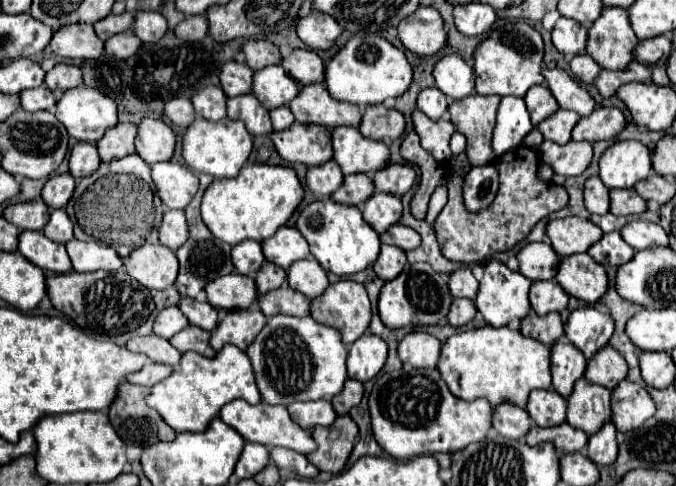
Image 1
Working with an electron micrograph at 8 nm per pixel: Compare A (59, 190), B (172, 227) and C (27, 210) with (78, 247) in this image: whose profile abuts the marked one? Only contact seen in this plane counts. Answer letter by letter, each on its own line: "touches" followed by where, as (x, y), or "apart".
A: apart
B: apart
C: apart

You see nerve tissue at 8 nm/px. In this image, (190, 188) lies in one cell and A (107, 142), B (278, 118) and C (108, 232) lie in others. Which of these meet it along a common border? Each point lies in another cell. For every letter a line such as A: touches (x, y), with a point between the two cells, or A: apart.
A: apart
B: apart
C: touches (154, 182)

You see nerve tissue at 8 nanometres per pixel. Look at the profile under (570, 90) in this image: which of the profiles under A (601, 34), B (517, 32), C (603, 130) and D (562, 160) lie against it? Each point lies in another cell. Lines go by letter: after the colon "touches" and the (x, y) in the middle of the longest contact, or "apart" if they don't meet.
A: apart
B: touches (543, 75)
C: touches (590, 113)
D: apart

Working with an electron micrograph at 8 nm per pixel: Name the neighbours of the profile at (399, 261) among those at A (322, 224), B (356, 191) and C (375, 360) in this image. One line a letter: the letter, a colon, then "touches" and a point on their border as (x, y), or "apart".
A: touches (378, 255)
B: apart
C: apart

